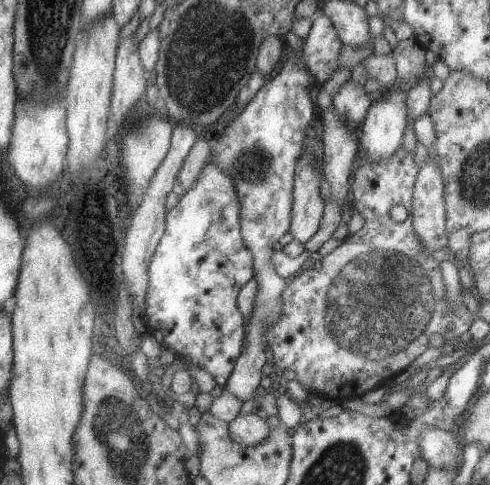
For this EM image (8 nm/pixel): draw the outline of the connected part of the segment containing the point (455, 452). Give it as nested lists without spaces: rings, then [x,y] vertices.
[[[435,427],[424,429],[418,441],[421,458],[429,469],[458,469],[463,463],[462,446],[456,442],[453,433]]]

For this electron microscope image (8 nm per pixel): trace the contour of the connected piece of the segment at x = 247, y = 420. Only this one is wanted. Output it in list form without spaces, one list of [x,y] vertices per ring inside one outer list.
[[[256,411],[237,415],[228,423],[228,433],[237,445],[251,447],[264,442],[270,434],[270,428],[267,426],[264,416]]]

